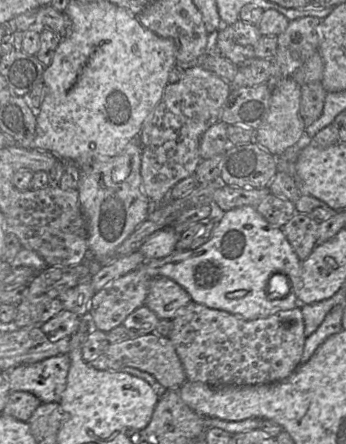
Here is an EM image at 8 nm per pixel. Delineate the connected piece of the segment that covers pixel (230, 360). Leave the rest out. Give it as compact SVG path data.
M191 301L172 319L169 339L183 364L187 380L213 387L225 385L255 385L280 381L289 377L301 364L305 345L305 325L301 305L280 311L266 318L245 320L226 311L208 308Z

